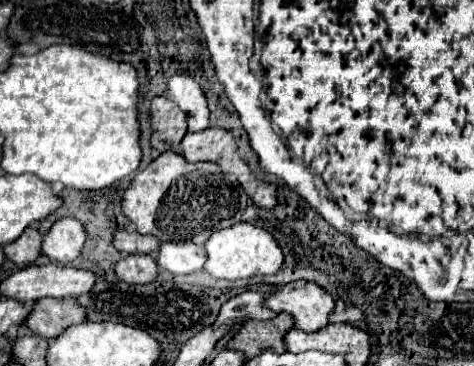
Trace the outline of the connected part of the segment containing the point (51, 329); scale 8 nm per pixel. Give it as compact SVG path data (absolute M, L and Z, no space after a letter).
M42 298L34 302L28 318L24 320L24 326L36 336L52 340L70 324L78 324L82 320L84 312L78 308L78 304L74 304L74 298L68 298L68 302L58 298Z

